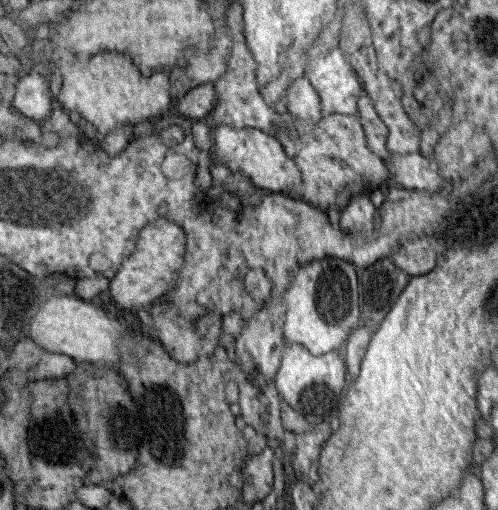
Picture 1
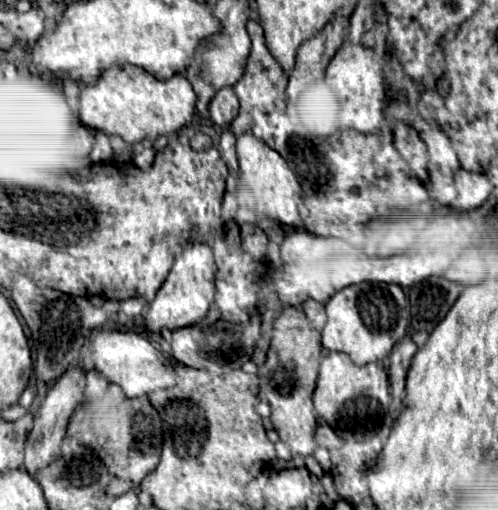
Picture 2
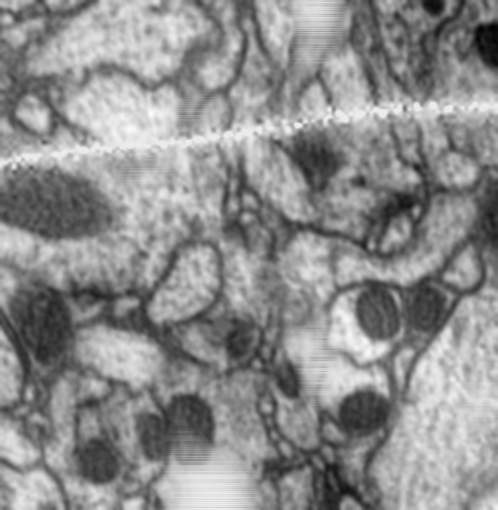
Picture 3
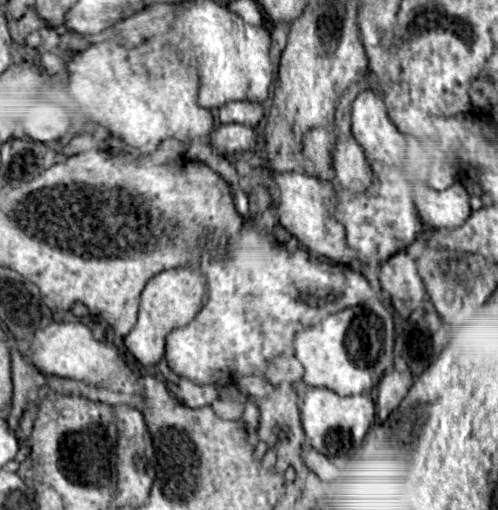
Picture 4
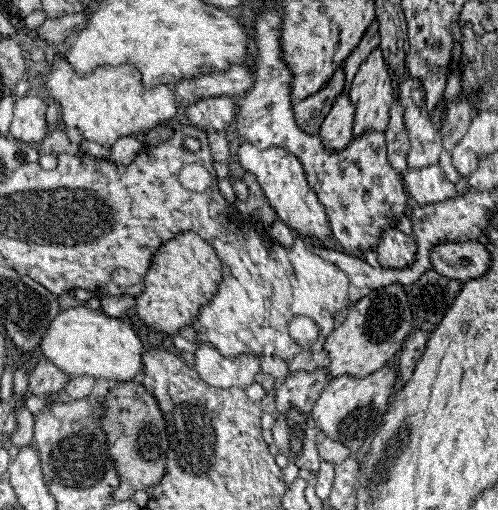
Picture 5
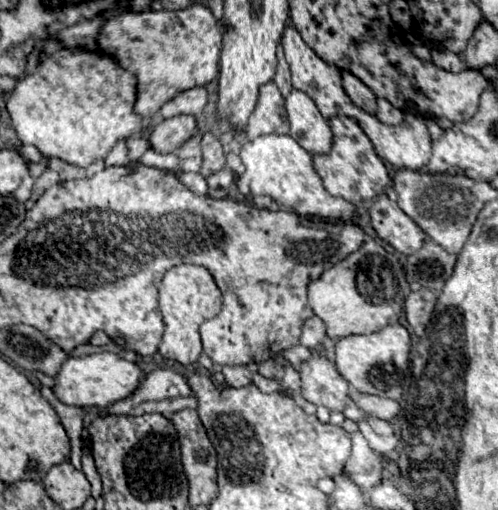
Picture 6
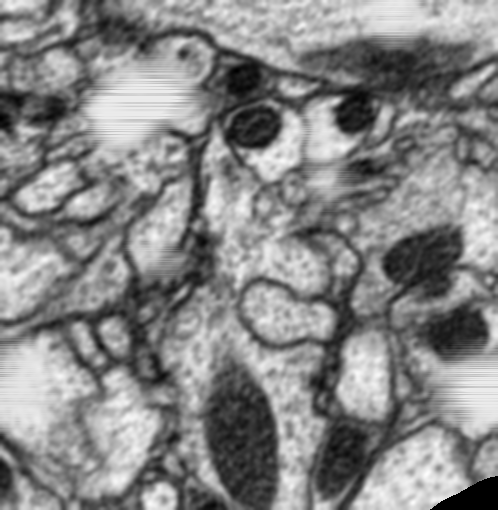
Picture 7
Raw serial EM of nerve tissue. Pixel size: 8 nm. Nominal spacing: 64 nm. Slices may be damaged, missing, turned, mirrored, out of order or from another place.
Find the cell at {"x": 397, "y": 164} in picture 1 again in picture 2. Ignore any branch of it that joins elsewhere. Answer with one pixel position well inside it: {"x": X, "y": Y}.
{"x": 473, "y": 189}

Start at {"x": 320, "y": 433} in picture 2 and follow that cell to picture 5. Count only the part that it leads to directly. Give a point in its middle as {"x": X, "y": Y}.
{"x": 329, "y": 450}

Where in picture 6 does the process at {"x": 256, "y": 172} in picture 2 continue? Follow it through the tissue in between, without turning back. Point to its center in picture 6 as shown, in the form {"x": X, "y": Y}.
{"x": 279, "y": 166}

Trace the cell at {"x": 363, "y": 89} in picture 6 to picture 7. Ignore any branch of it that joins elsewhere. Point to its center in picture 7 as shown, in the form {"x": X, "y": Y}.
{"x": 77, "y": 144}

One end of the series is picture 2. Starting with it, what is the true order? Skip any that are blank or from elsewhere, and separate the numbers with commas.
2, 3, 1, 5, 7, 4, 6

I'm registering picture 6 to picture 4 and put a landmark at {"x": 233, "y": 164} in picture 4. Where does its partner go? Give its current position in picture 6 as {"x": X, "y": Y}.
{"x": 181, "y": 154}

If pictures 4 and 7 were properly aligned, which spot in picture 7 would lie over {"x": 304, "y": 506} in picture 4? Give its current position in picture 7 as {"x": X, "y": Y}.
{"x": 428, "y": 115}

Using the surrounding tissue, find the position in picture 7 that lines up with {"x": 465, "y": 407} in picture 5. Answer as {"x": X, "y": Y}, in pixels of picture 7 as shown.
{"x": 344, "y": 9}

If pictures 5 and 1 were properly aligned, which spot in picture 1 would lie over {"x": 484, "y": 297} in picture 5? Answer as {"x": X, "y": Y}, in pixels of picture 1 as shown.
{"x": 426, "y": 296}

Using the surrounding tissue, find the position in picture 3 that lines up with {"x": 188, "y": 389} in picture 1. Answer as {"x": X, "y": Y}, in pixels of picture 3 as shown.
{"x": 218, "y": 399}

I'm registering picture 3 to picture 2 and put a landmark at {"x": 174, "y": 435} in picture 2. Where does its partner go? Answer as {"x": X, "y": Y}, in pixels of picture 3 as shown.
{"x": 177, "y": 439}

